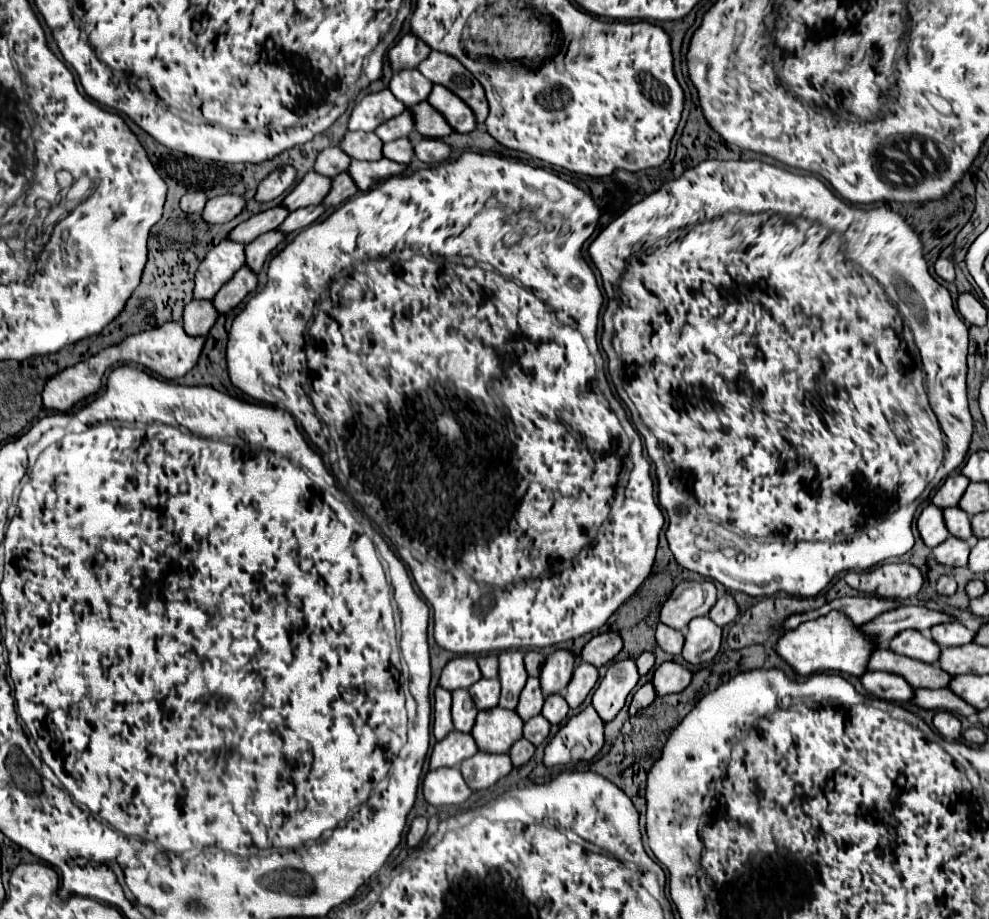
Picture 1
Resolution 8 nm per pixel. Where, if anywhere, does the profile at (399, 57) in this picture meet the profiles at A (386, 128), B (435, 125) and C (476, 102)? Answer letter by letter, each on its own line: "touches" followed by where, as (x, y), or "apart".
A: apart
B: apart
C: touches (423, 59)

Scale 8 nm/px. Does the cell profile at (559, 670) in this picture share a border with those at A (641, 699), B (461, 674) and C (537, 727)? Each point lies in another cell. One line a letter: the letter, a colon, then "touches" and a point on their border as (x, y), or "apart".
A: apart
B: apart
C: apart

